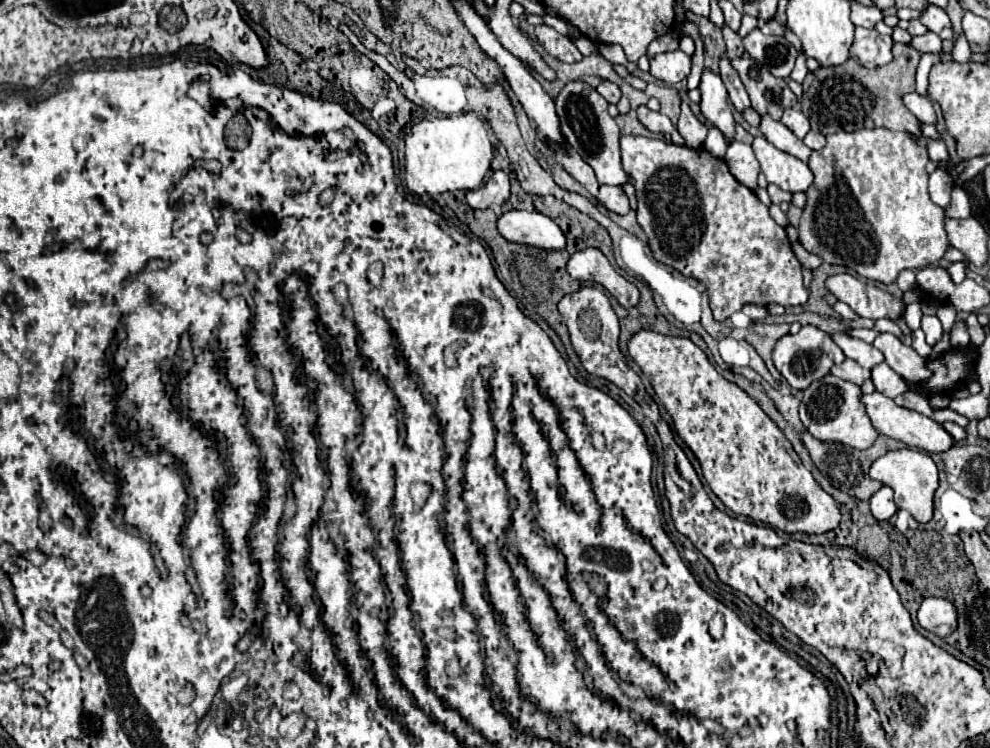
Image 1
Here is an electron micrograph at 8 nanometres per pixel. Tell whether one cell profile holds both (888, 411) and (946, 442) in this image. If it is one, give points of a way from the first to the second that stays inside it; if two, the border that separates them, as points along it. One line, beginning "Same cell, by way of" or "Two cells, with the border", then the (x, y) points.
Same cell, by way of (916, 430)

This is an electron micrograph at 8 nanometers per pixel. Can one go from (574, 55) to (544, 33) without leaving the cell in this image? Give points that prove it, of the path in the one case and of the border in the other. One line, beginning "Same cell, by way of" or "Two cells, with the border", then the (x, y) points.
Same cell, by way of (572, 50), (556, 52)

